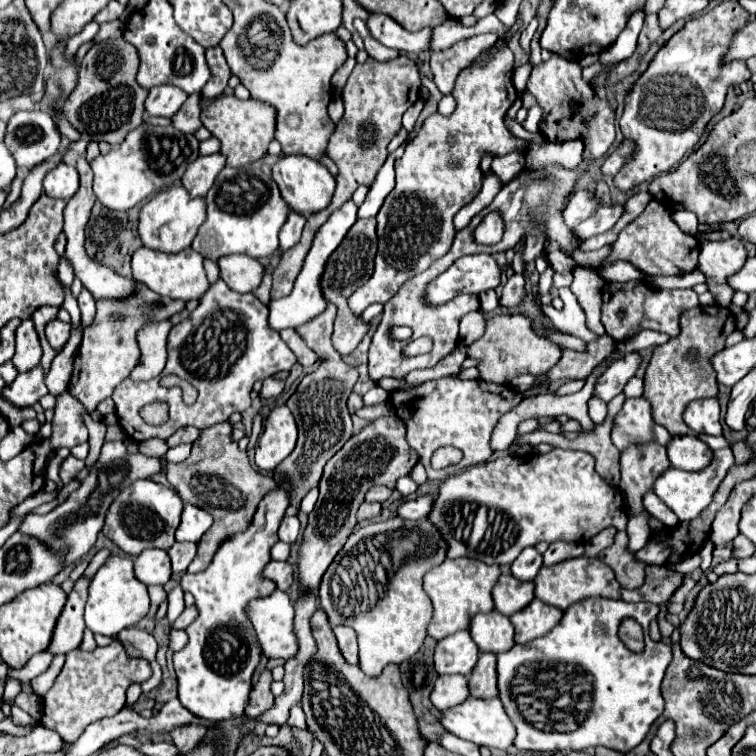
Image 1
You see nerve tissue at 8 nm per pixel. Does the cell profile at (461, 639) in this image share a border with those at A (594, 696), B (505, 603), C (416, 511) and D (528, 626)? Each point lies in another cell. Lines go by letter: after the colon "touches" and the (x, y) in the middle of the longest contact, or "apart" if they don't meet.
A: apart
B: apart
C: apart
D: apart

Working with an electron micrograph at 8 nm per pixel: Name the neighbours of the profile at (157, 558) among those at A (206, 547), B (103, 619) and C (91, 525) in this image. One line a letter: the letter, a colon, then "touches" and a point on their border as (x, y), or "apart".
A: apart
B: touches (135, 574)
C: apart

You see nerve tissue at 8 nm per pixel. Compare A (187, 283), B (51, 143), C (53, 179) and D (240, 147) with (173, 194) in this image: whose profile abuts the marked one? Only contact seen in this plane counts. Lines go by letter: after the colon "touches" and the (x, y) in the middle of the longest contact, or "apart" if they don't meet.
A: touches (165, 251)
B: apart
C: apart
D: apart

